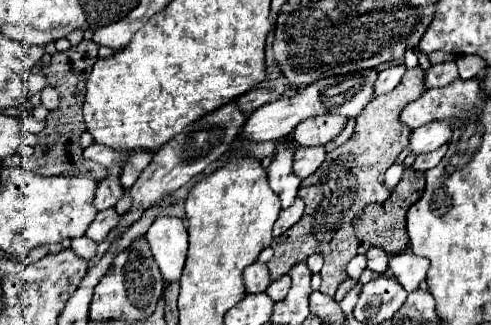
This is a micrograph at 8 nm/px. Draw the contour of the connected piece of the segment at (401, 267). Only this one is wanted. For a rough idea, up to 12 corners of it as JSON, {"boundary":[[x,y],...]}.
{"boundary":[[413,253],[391,257],[399,283],[411,293],[425,279],[429,261]]}

